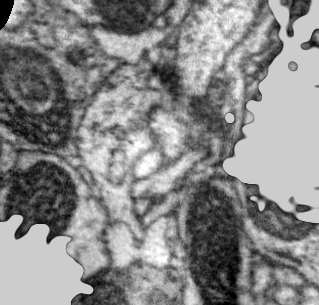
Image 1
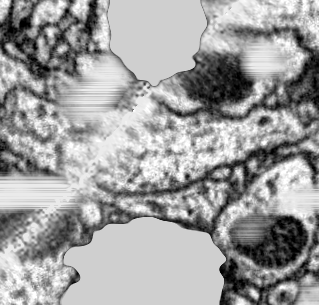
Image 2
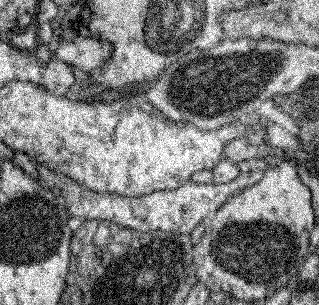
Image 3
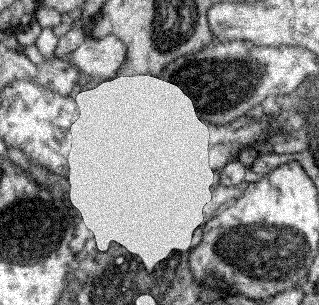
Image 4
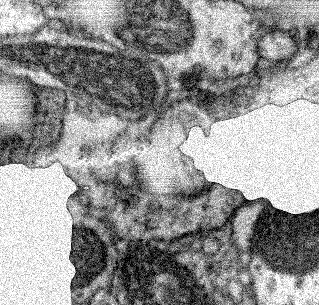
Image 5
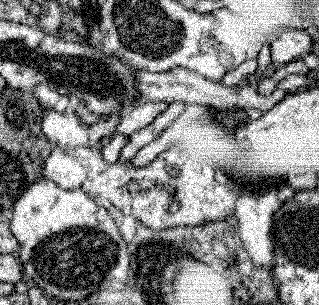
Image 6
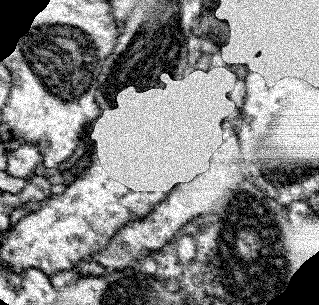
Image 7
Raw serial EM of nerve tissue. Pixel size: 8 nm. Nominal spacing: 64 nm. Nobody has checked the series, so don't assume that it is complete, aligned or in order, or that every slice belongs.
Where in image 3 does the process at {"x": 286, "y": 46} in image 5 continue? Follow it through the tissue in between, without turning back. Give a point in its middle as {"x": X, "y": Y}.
{"x": 88, "y": 54}

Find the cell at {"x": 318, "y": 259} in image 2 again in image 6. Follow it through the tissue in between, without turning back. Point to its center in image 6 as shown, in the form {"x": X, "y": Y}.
{"x": 3, "y": 269}

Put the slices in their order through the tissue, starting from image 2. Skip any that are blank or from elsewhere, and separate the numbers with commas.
2, 4, 3, 7, 5, 1, 6

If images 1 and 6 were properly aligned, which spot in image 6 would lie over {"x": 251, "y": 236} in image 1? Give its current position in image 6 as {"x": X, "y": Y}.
{"x": 104, "y": 43}

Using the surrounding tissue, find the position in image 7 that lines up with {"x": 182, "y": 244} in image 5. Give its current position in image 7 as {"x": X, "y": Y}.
{"x": 203, "y": 224}

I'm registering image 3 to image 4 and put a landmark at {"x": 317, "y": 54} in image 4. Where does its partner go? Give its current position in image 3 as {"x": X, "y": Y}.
{"x": 315, "y": 50}

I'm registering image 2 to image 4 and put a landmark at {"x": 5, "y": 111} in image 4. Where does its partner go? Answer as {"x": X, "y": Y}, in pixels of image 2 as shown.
{"x": 2, "y": 123}

